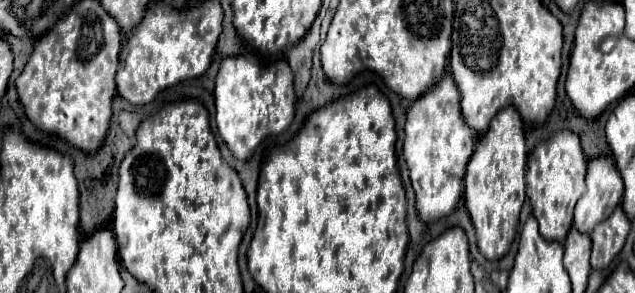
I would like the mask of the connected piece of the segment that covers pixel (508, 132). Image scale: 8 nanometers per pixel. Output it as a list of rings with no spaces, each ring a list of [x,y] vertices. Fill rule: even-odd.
[[[501,109],[485,135],[479,137],[465,173],[465,207],[477,231],[479,251],[489,259],[501,259],[515,237],[519,213],[525,201],[525,131],[517,109]]]

